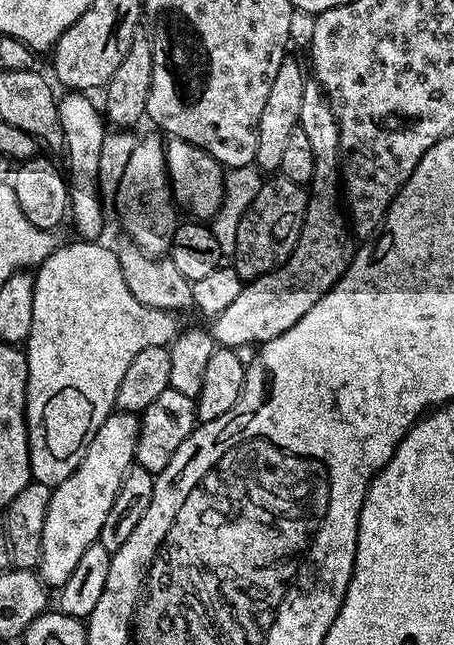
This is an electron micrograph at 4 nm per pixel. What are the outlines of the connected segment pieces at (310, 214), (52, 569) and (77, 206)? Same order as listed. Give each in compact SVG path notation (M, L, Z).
M315 82L305 83L302 90L302 114L298 127L304 131L314 149L314 174L304 225L288 261L274 272L247 281L238 298L234 298L234 303L226 306L226 310L211 321L212 339L225 348L235 349L247 344L259 346L270 342L270 338L278 338L278 334L286 334L286 330L290 330L290 326L294 326L294 322L298 322L298 318L302 318L302 314L306 314L318 298L340 281L352 260L354 244L345 213L338 203L342 196L340 131L328 99Z
M113 411L106 422L98 426L98 434L92 436L78 470L74 470L66 482L52 488L46 526L42 526L42 554L38 565L38 575L49 589L59 590L66 578L70 578L74 565L82 559L86 546L99 541L102 522L106 522L106 514L110 514L110 506L114 506L124 475L136 459L139 433L137 413Z
M69 91L68 96L61 95L58 103L60 106L60 121L62 122L62 130L64 131L64 150L63 155L69 156L72 161L66 167L66 179L68 181L68 210L70 213L70 224L76 227L75 235L81 240L90 240L93 242L101 239L100 235L104 232L104 209L106 204L101 199L98 178L98 162L99 155L102 153L102 144L106 135L106 120L102 115L101 109L92 105L92 96L83 92Z

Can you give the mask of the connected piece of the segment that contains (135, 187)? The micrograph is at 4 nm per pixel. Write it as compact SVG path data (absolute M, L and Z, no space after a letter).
M159 135L140 136L127 161L122 180L118 184L114 208L124 223L127 239L140 247L153 258L160 258L167 253L172 244L172 236L178 227L176 220L177 205L172 195L172 183L168 181L168 167L164 150L165 141Z

